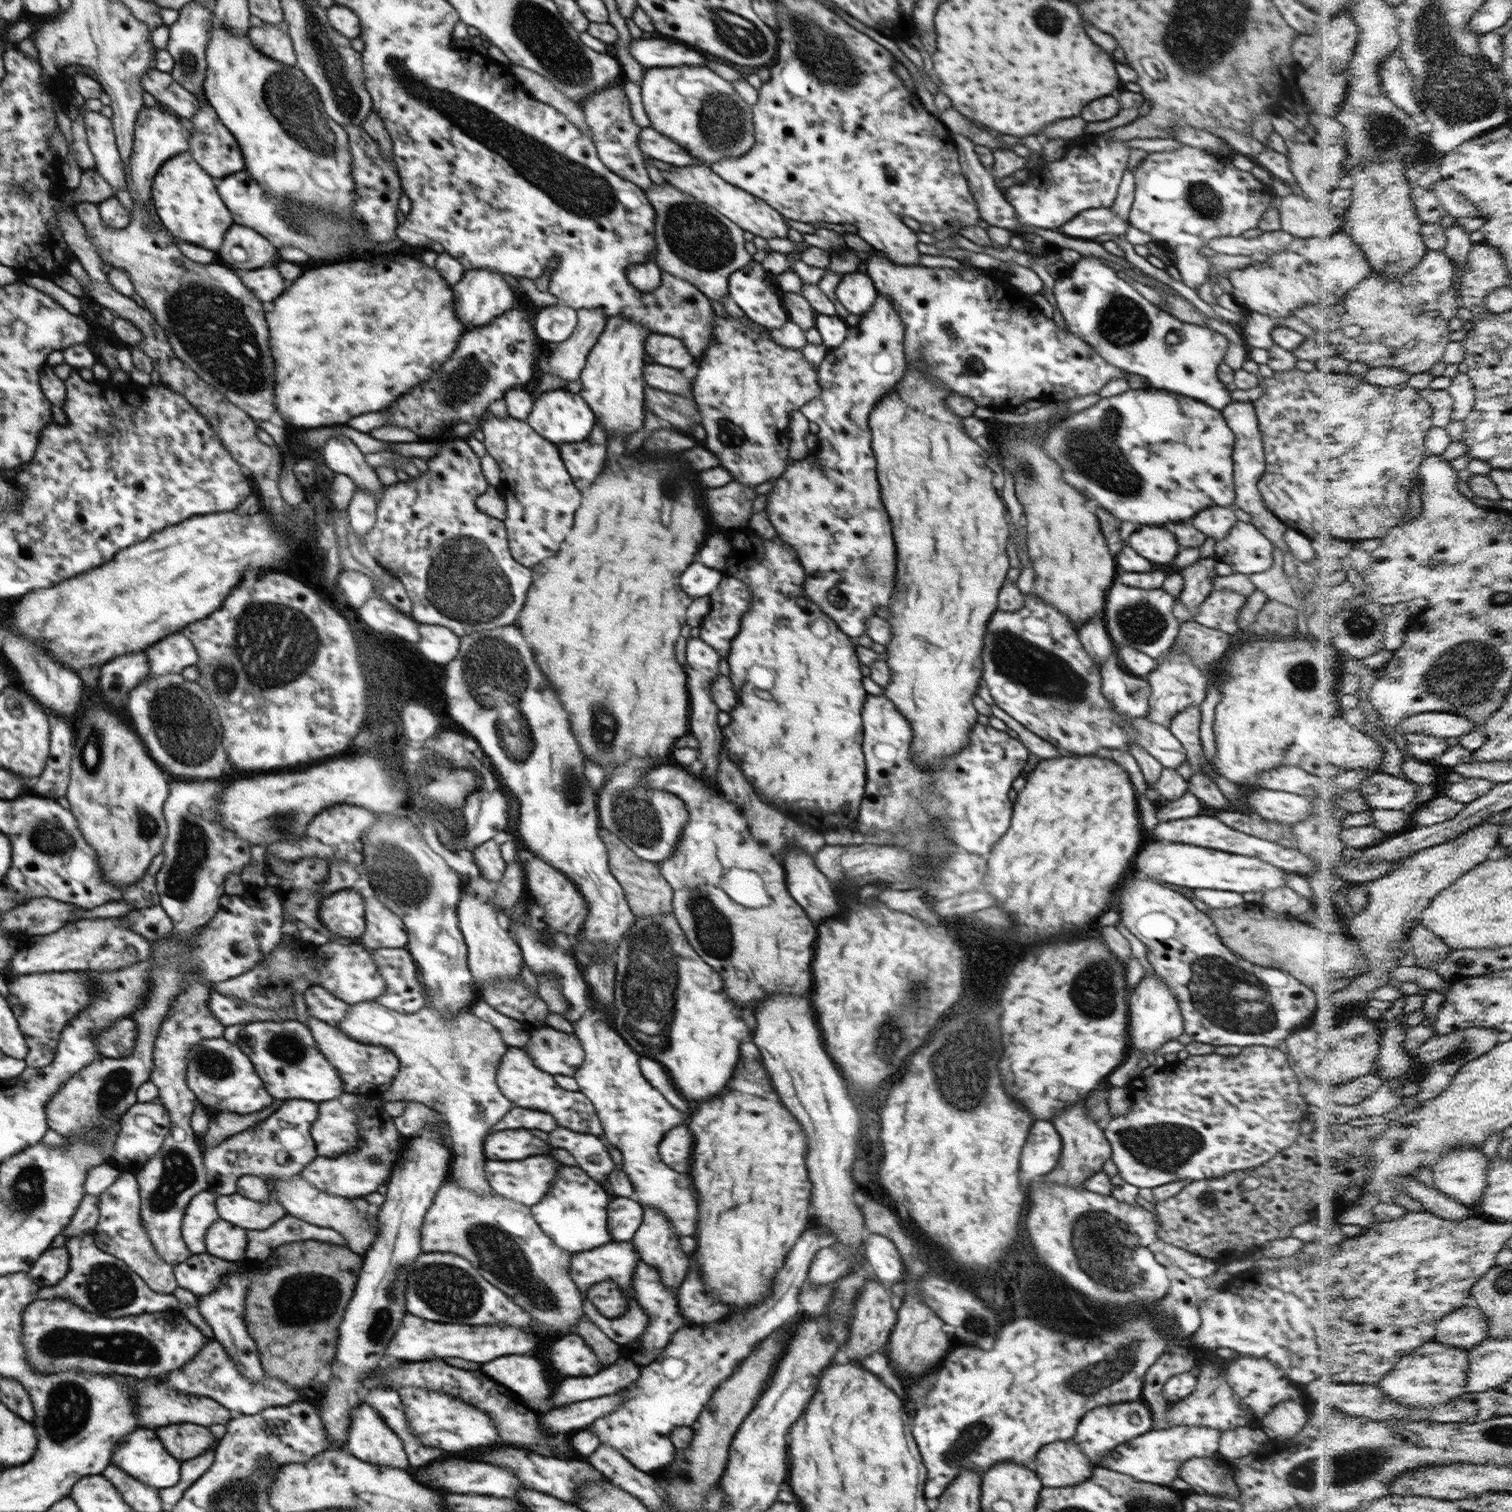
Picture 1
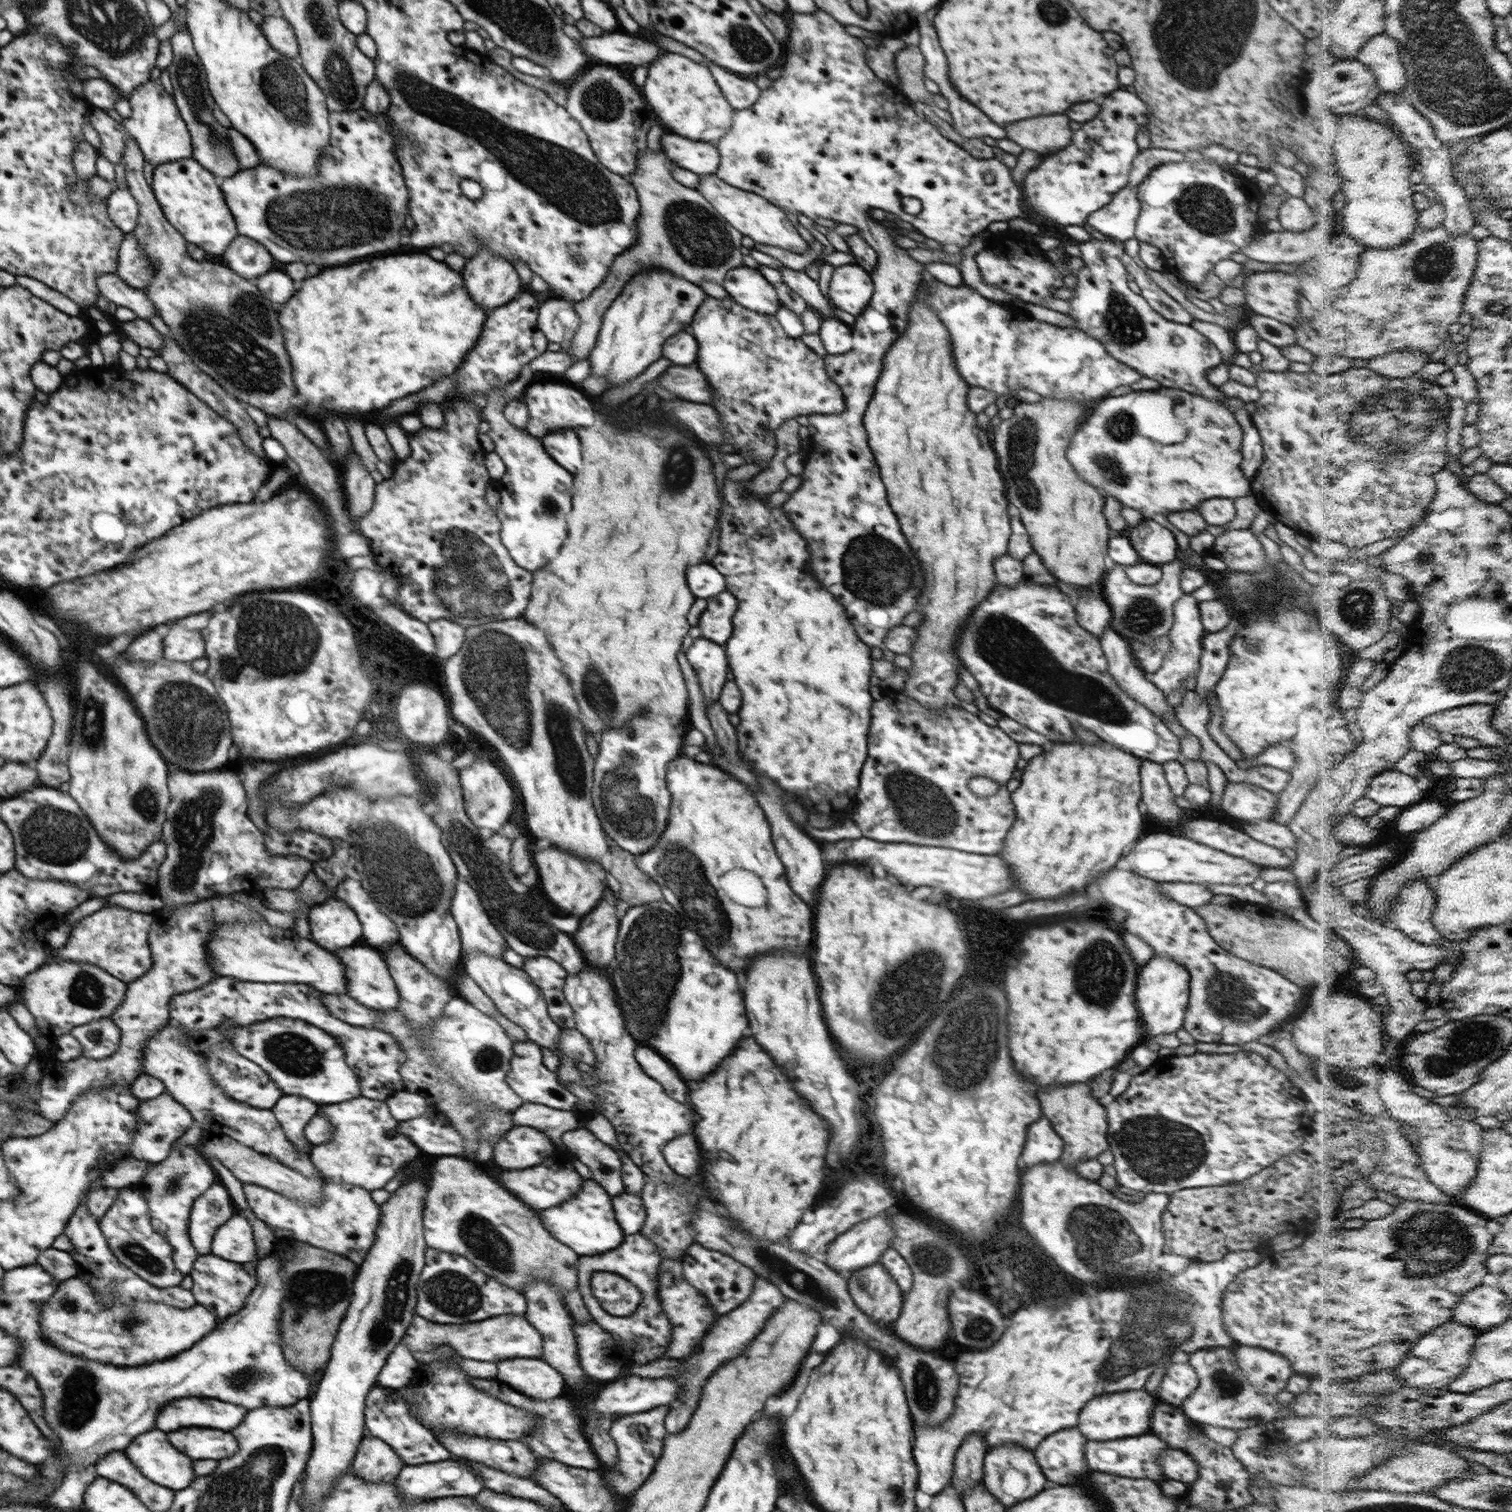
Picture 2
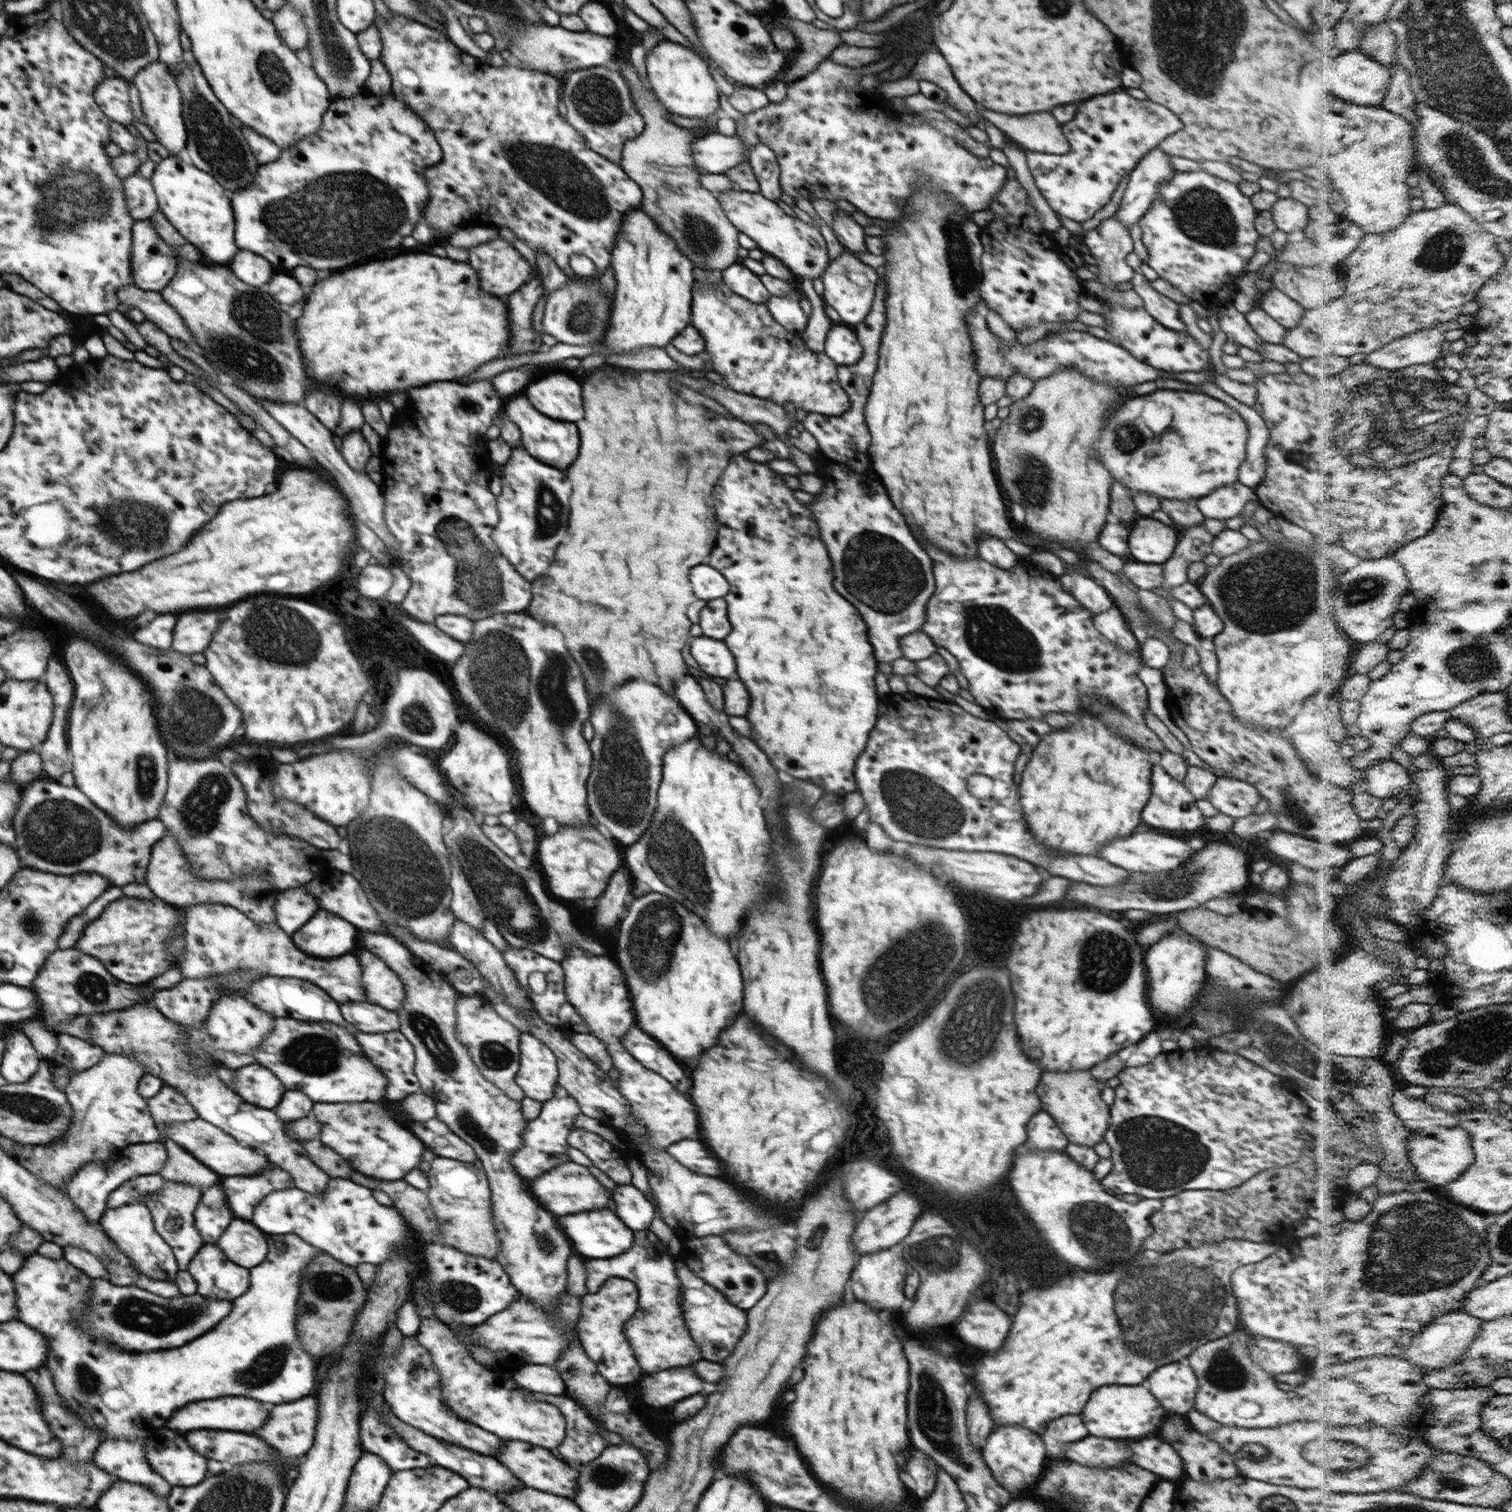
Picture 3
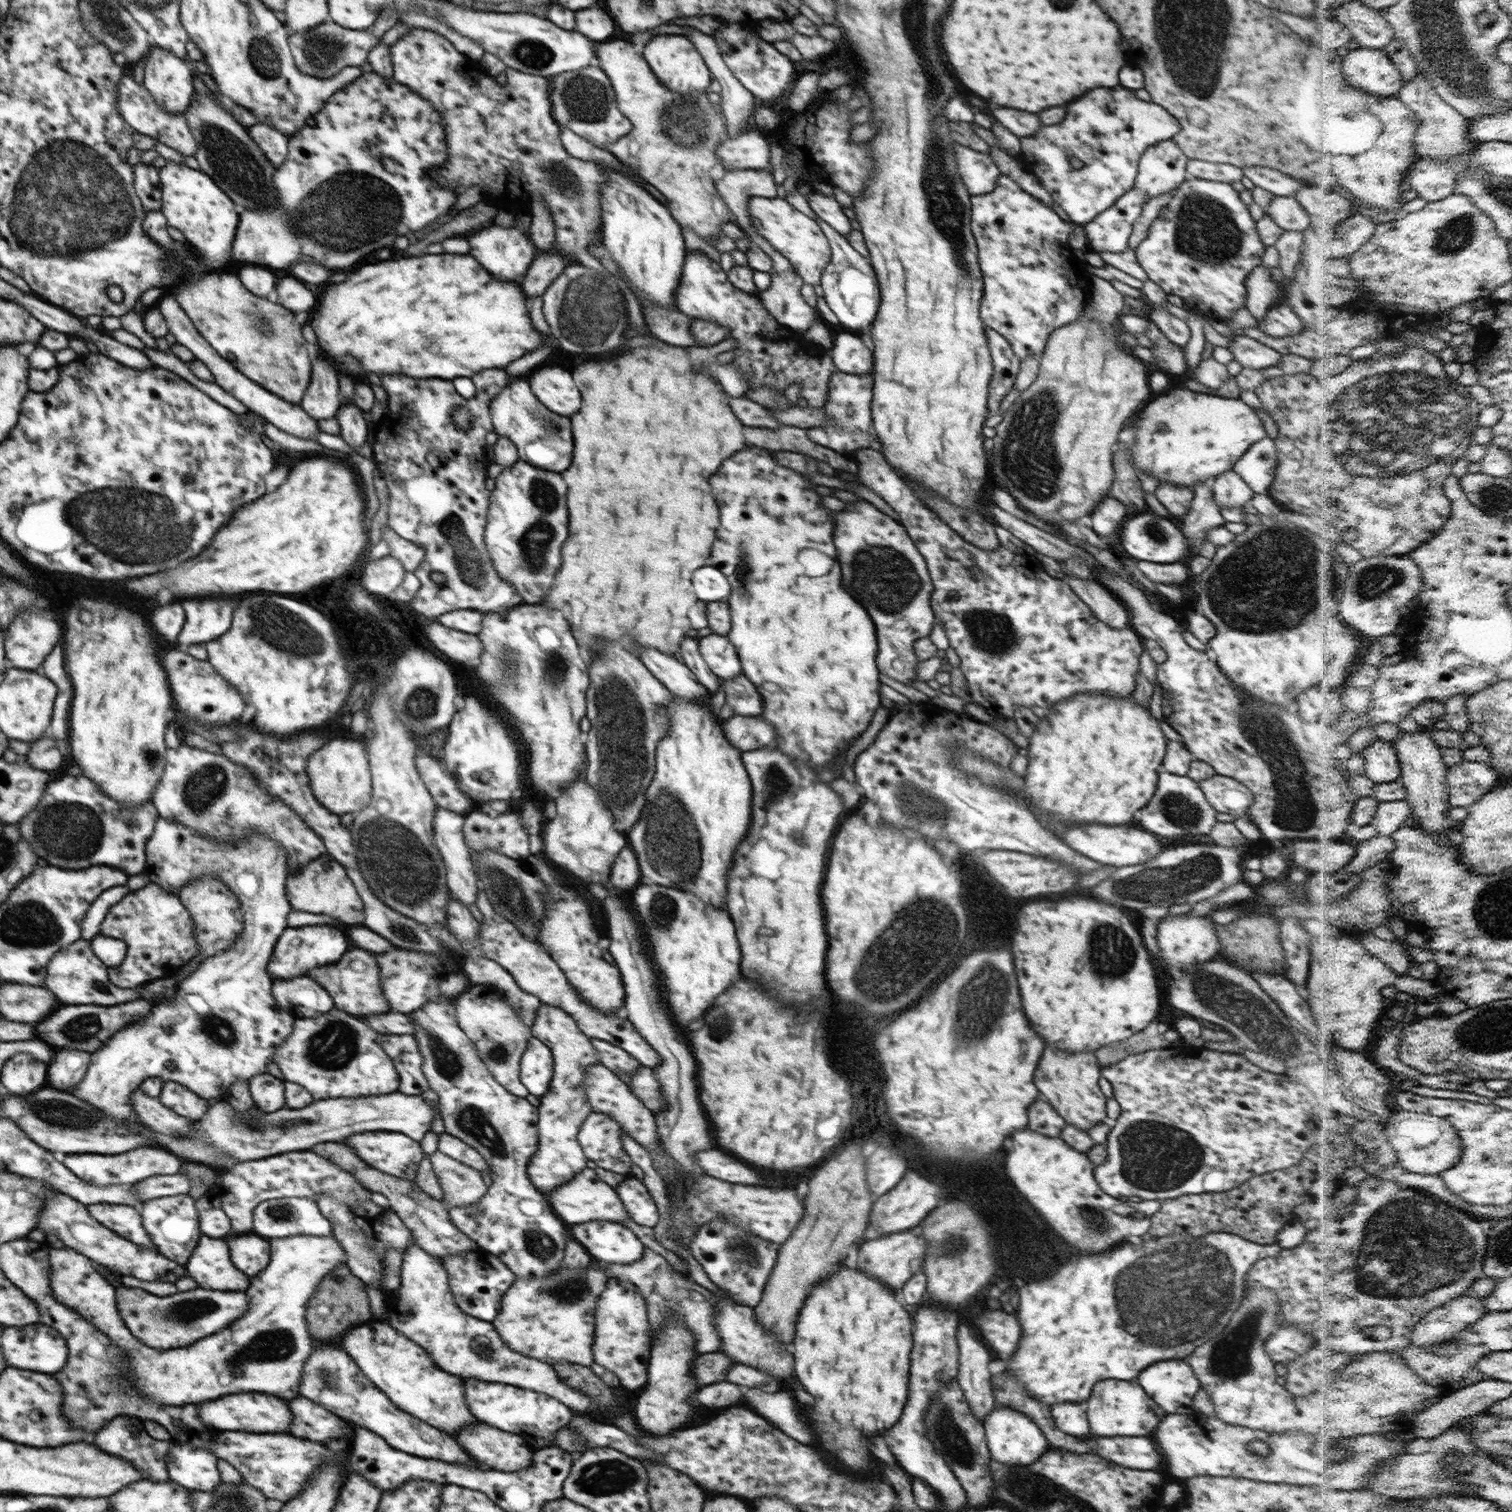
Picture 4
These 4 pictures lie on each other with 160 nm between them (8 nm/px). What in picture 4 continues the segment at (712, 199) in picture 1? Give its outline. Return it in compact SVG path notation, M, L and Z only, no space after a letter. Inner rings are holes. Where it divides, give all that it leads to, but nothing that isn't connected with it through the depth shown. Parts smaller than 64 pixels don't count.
M778 196L776 198L750 197L748 212L751 227L763 236L774 250L777 250L791 262L794 270L806 284L812 286L821 284L822 271L831 259L831 246L818 222Z

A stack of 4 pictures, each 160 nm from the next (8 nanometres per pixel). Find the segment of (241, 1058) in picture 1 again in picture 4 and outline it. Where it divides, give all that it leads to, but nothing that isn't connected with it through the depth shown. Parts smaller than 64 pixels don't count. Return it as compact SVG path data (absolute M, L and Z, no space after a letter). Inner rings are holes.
M270 1073L254 1075L249 1083L249 1093L260 1111L274 1113L285 1108L285 1081Z

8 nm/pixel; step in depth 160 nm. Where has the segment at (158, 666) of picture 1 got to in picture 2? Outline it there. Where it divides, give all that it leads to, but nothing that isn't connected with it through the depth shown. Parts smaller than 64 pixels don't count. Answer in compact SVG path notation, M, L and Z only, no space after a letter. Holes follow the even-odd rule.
M172 626L163 638L163 657L176 662L192 662L205 656L205 642L198 630Z

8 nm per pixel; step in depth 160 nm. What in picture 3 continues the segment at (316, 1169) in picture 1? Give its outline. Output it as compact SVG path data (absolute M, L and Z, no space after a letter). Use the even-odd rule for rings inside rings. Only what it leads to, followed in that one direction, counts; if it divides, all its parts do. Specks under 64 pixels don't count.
M383 1102L314 1103L311 1112L320 1120L322 1130L318 1139L340 1154L360 1174L376 1180L403 1179L410 1170L419 1166L426 1147L408 1128L397 1123L380 1104Z

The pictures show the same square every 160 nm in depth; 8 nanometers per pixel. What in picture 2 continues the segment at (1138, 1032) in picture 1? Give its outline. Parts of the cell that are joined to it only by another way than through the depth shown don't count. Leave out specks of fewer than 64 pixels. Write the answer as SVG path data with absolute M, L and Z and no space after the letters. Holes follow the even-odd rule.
M1155 956L1139 969L1135 988L1135 1003L1144 1022L1146 1036L1159 1034L1174 1034L1182 1028L1185 1012L1189 1001L1190 975L1182 965L1172 961L1172 958Z

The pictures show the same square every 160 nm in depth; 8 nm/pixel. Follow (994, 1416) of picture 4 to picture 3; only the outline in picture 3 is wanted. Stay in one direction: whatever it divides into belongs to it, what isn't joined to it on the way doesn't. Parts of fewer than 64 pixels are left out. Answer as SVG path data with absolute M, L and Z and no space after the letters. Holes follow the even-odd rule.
M1019 1424L994 1427L981 1455L995 1480L1012 1496L1024 1492L1030 1484L1034 1484L1047 1464L1046 1447L1044 1447L1041 1434L1034 1434L1027 1428L1024 1430L1024 1427Z

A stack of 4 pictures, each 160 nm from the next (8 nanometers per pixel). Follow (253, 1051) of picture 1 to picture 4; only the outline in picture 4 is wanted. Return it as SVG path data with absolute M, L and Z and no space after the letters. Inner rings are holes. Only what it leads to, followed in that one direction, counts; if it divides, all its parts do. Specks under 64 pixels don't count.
M335 1007L316 1018L299 1018L294 1021L292 1032L284 1039L273 1056L284 1081L303 1086L312 1098L358 1098L358 1096L380 1096L398 1090L400 1075L392 1059L383 1051L379 1040L382 1034L372 1030L360 1018Z

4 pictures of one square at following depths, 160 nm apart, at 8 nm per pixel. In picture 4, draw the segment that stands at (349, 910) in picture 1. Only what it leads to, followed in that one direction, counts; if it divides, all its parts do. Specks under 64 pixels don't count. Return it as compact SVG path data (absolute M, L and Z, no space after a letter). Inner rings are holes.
M303 926L298 928L286 927L276 942L273 957L268 963L268 974L271 979L291 979L301 977L306 972L318 968L318 966L328 966L337 962L342 958L342 954L348 952L352 948L352 944L348 944L348 936L346 934L346 926L338 928L338 926Z

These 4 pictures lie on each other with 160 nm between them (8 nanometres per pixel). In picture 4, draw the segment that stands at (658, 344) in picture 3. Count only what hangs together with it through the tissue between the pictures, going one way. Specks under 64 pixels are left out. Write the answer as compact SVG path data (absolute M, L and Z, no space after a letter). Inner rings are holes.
M598 162L597 165L609 176L599 191L602 205L601 239L610 258L627 278L629 286L639 290L647 302L678 309L675 290L681 281L687 255L681 226L667 207L644 189L642 182L647 182L631 170L628 164L623 164L624 171L610 169L606 164Z

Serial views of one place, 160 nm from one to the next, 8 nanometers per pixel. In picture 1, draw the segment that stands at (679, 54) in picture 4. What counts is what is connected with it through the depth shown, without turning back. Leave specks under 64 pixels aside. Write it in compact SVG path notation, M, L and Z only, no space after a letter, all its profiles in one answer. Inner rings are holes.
M707 66L658 67L645 70L641 83L641 97L651 127L670 141L678 143L701 164L712 165L723 158L746 154L754 145L753 110L733 87L733 82L718 76Z

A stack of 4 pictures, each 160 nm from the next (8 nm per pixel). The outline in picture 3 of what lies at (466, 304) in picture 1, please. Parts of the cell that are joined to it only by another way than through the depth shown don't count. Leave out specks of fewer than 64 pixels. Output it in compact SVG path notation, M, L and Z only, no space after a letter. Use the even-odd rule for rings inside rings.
M500 236L486 243L474 246L469 250L468 264L476 270L478 278L480 278L480 286L482 290L486 290L488 294L497 296L498 298L507 298L513 292L516 292L523 284L526 284L530 278L536 273L530 267L530 263L524 256L513 247L512 243L507 242Z

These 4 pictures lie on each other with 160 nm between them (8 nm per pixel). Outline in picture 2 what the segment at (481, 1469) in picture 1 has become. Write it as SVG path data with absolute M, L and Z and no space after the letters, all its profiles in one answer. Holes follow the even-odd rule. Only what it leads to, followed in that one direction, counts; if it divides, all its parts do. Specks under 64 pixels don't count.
M454 1460L434 1462L434 1464L422 1464L422 1466L408 1466L405 1464L404 1468L398 1473L394 1484L397 1486L397 1491L409 1503L424 1500L429 1501L432 1498L442 1498L442 1496L474 1497L484 1488L484 1480L480 1478L478 1472L474 1472L468 1464L454 1462Z

